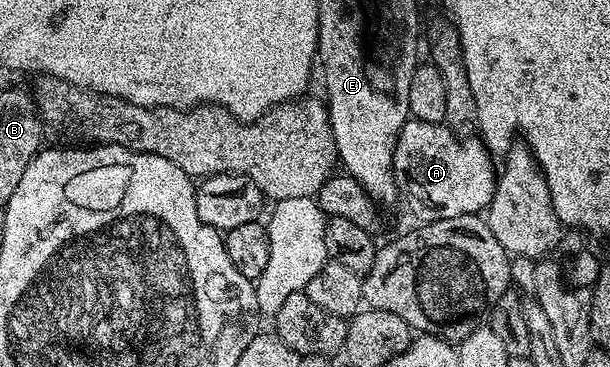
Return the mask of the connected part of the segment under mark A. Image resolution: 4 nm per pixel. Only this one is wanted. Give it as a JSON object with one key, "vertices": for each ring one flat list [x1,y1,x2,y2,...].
{"vertices":[[413,118,406,121,400,130,396,150,394,151,394,180,398,183,398,191,422,208,422,220,443,220,444,218,460,218,473,216,490,207,494,185,496,183,496,160,490,155,481,139,457,140,445,123,433,124,420,122]]}

